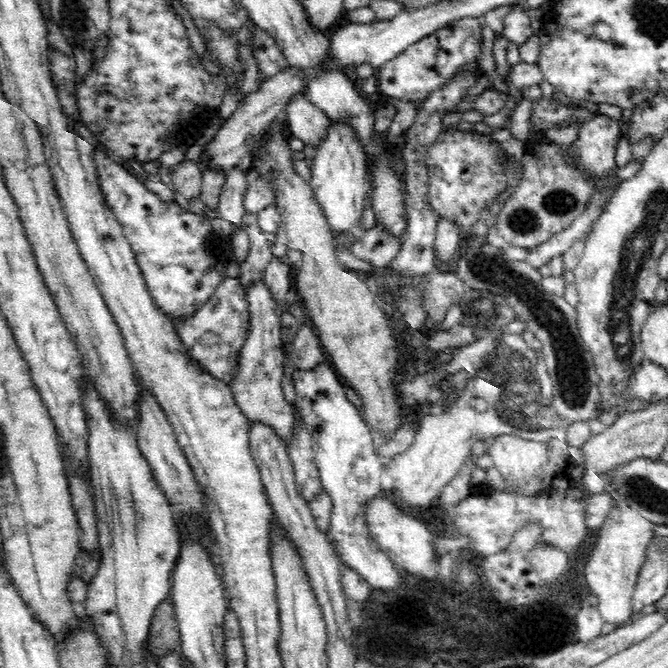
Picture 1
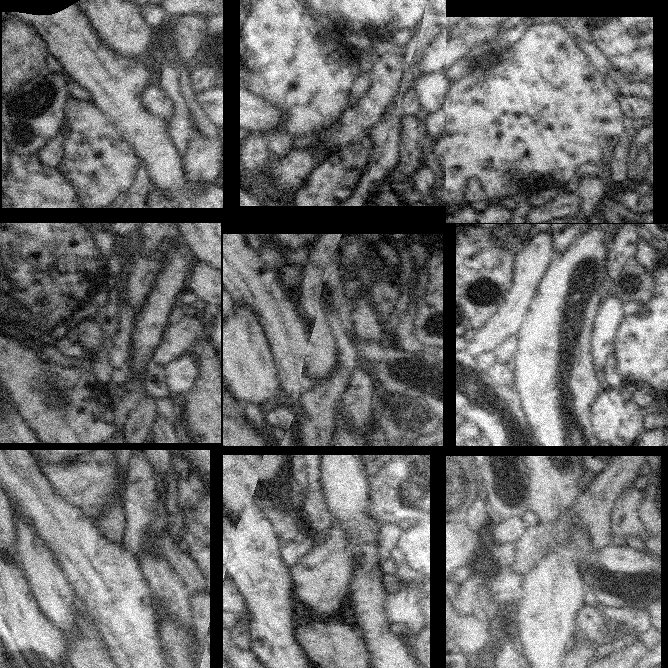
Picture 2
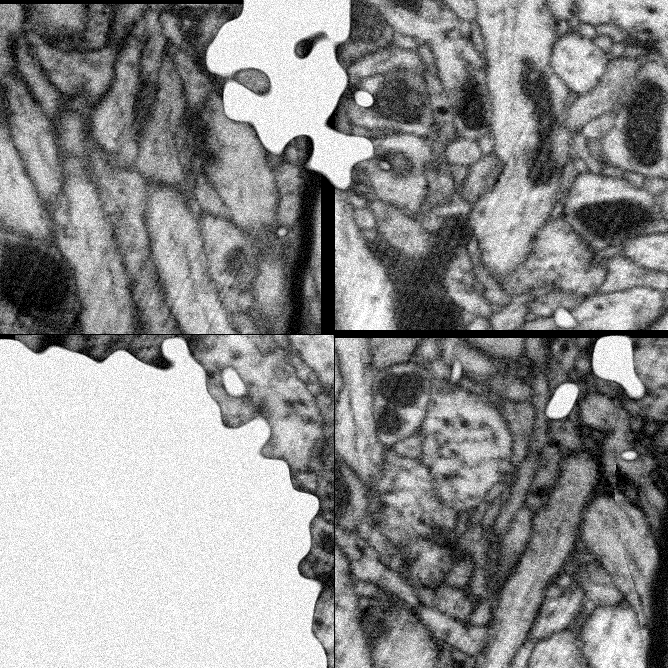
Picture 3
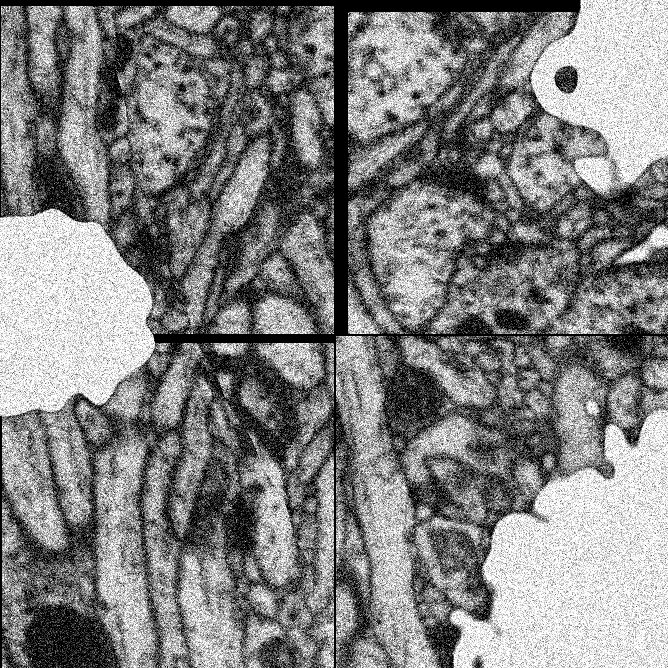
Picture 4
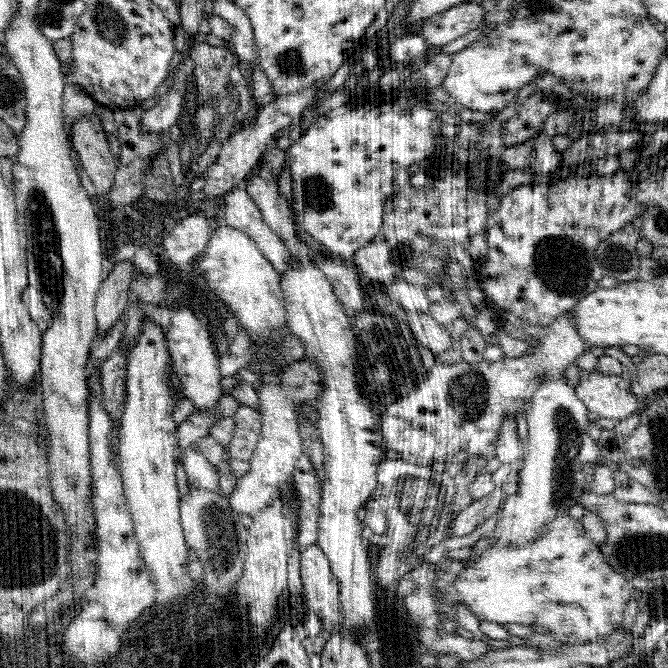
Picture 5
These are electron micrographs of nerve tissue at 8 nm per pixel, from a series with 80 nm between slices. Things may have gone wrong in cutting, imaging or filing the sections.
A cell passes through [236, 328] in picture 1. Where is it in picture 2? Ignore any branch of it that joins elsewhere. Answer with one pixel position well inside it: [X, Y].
[86, 482]

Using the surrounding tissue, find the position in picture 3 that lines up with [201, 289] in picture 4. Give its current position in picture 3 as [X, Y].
[520, 609]

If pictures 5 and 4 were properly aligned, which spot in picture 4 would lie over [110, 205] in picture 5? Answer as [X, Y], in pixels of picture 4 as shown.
[157, 322]

